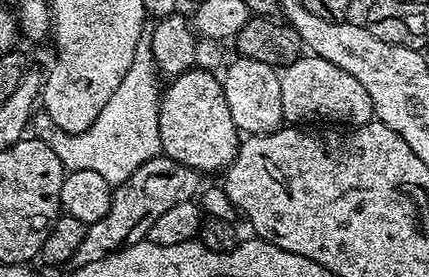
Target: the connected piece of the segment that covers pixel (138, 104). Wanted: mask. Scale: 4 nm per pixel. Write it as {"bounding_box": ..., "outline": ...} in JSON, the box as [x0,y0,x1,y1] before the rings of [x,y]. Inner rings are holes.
{"bounding_box":[48,92,162,184],"outline":[[[119,92],[108,100],[101,116],[82,134],[66,134],[62,130],[51,129],[48,134],[50,147],[60,156],[67,171],[87,170],[100,172],[104,180],[121,184],[148,160],[159,157],[162,141],[158,127],[159,95],[156,93],[126,94]]]}

